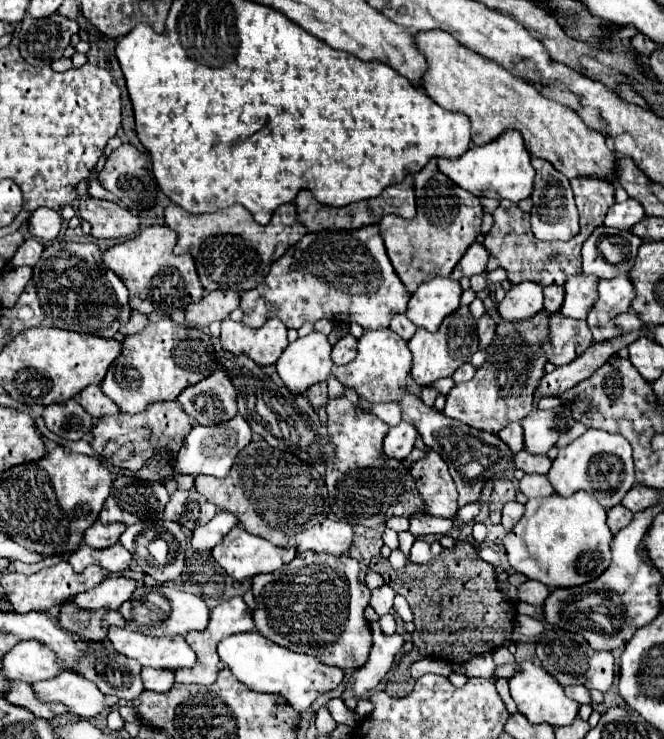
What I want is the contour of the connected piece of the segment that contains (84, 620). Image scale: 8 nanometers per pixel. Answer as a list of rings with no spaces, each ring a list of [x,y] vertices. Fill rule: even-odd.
[[[73,602],[61,606],[59,626],[89,642],[101,642],[107,636],[109,624],[125,624],[117,610],[83,610]]]

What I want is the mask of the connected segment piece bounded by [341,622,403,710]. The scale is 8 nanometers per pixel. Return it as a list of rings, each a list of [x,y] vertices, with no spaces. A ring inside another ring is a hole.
[[[379,622],[371,624],[371,632],[373,632],[373,650],[371,656],[367,660],[365,666],[361,666],[357,672],[353,672],[353,676],[349,678],[345,692],[341,696],[341,700],[345,702],[345,706],[349,710],[355,710],[359,698],[363,698],[369,690],[373,690],[383,676],[389,672],[395,654],[403,648],[403,636],[393,634],[387,636],[383,634]]]

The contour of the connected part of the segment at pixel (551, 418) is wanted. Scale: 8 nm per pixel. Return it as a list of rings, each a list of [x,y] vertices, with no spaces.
[[[567,408],[555,410],[533,410],[521,420],[525,450],[531,454],[547,454],[547,450],[575,424]]]

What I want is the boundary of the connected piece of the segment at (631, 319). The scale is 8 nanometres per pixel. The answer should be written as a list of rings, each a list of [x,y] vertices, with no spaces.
[[[627,312],[627,314],[617,316],[617,324],[621,326],[623,332],[631,332],[631,330],[641,330],[643,328],[643,322],[637,318],[635,312]]]

